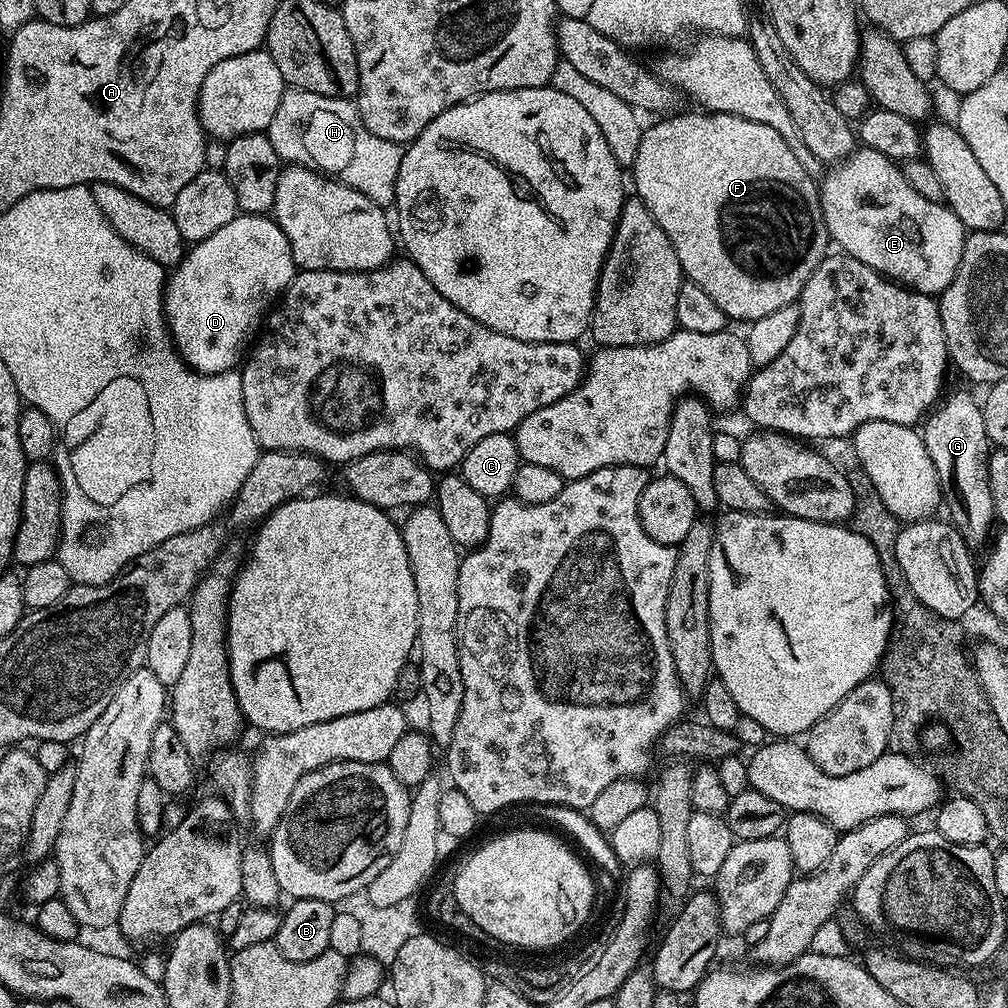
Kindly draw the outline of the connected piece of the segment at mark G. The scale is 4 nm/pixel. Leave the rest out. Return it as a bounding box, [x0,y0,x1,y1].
[922,392,997,550]

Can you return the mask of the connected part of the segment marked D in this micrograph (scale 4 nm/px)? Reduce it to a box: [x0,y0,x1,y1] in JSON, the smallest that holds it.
[89,182,298,376]

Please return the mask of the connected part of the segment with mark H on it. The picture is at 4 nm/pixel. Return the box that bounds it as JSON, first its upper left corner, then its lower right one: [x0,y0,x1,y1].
[266,88,405,205]

